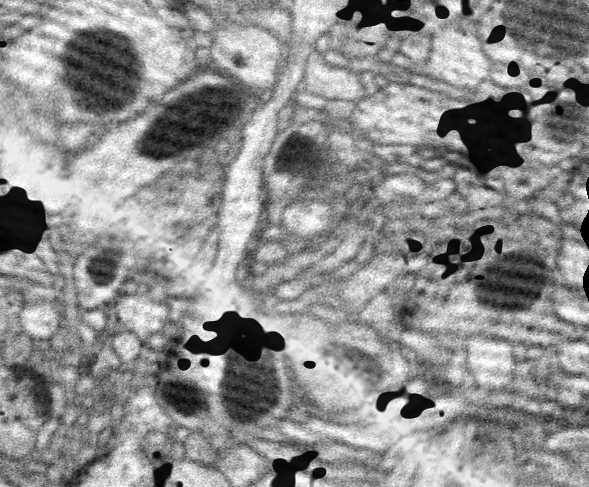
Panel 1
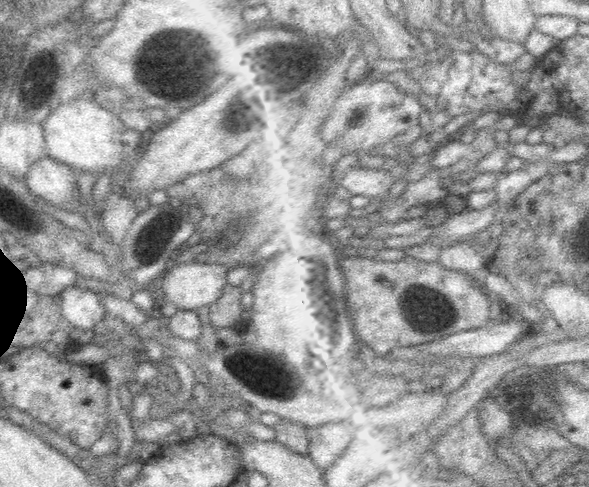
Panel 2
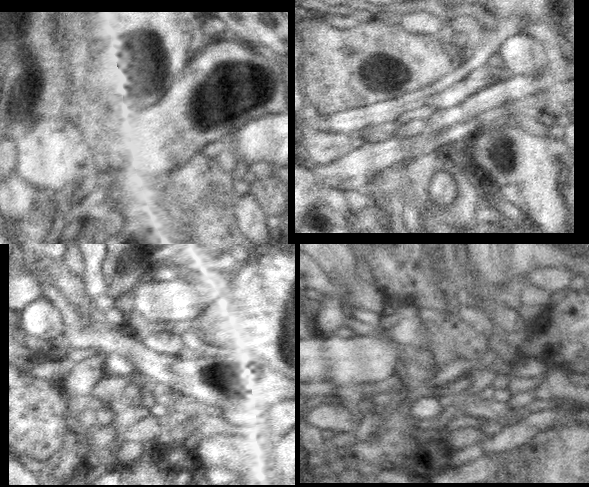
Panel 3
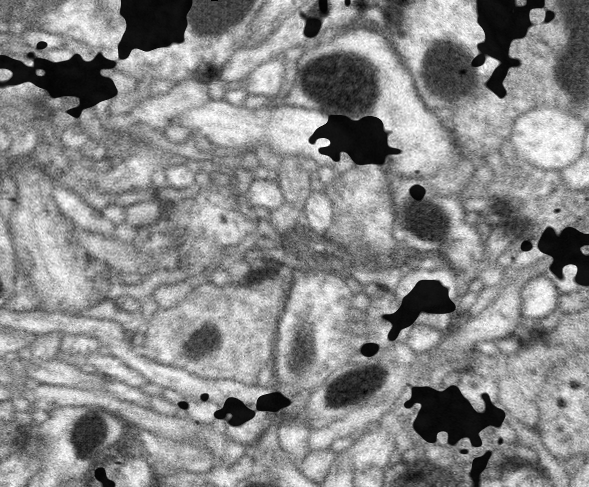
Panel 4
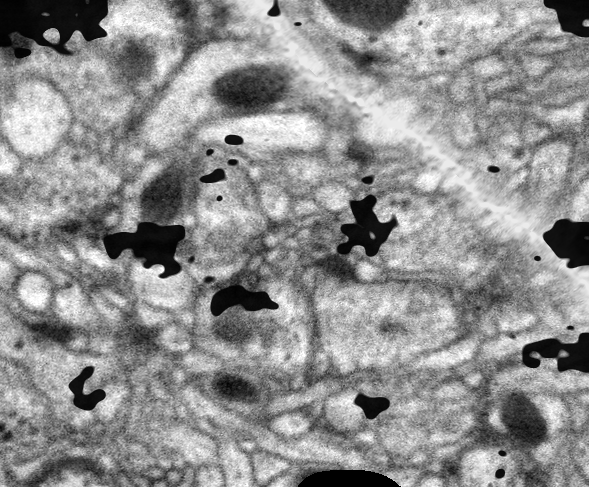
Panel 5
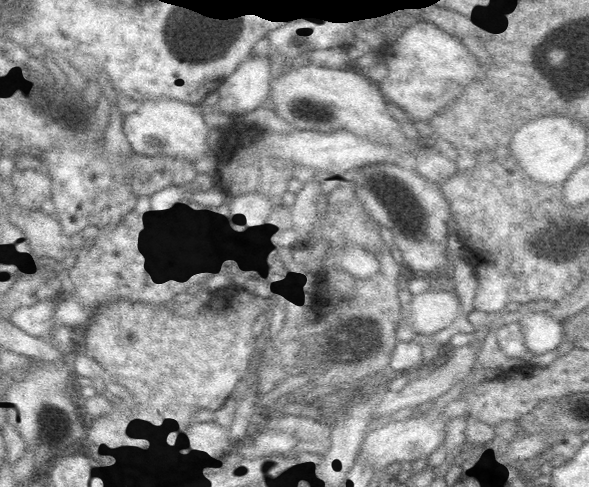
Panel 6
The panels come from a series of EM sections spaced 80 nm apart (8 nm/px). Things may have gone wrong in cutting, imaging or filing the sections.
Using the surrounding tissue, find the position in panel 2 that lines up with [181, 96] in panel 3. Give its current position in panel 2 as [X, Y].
[231, 94]

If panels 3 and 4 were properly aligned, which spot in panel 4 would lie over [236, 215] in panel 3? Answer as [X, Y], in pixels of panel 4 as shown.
[331, 216]

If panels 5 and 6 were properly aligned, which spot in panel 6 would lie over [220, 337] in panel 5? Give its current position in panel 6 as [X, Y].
[365, 355]

